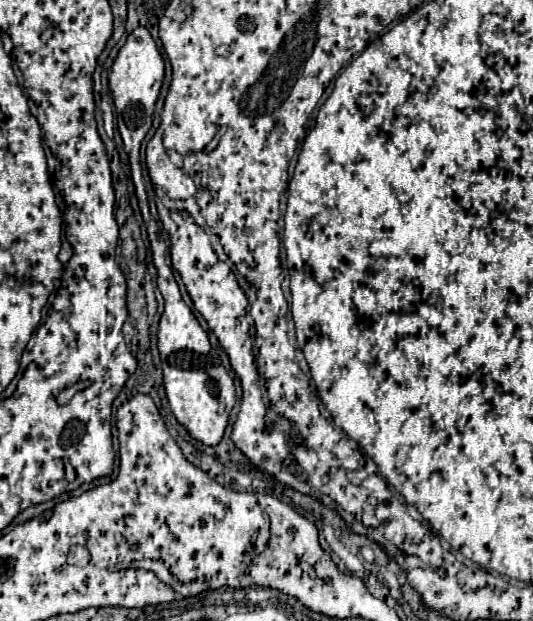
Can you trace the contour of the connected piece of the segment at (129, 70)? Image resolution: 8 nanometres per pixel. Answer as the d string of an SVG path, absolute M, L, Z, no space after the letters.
M146 27L134 29L122 49L118 51L112 67L108 69L108 87L112 91L114 107L116 107L116 119L124 145L130 145L126 149L140 149L142 139L146 137L150 125L152 125L152 113L154 103L158 99L160 87L164 81L164 59Z

